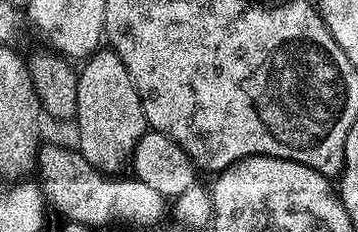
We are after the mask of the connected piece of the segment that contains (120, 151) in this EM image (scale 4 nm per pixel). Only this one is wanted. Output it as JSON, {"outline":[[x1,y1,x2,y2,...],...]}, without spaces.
{"outline":[[99,50,81,65,76,86,77,124,76,150,107,174,117,173,125,164,127,167,140,138,148,130,140,94,124,62,113,50]]}

